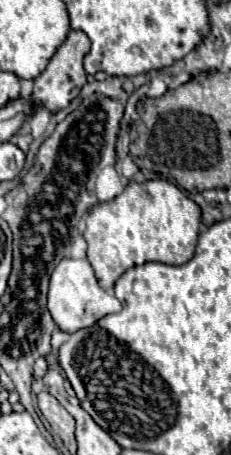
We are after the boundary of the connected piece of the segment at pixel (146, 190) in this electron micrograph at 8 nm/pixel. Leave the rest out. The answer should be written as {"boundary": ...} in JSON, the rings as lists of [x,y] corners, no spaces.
{"boundary":[[[130,182],[120,196],[94,206],[86,218],[82,236],[88,242],[88,262],[94,268],[98,284],[104,290],[112,290],[114,282],[128,268],[144,262],[164,262],[174,266],[188,262],[194,256],[200,218],[198,204],[184,196],[172,182]]]}

